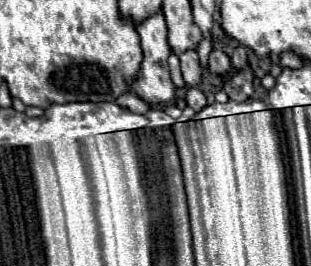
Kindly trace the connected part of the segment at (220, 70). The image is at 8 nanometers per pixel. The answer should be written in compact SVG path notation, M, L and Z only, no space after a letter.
M213 50L211 54L209 54L209 70L213 72L213 74L217 74L217 76L225 76L225 74L229 74L231 72L231 58L225 54L225 52L221 52L221 50Z

